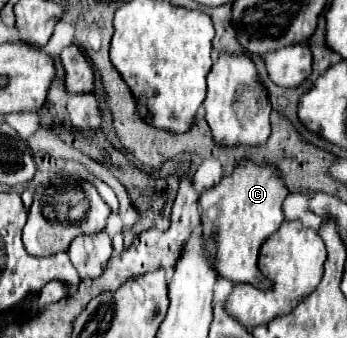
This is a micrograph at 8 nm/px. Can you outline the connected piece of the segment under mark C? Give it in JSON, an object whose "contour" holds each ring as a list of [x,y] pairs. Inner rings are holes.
{"contour":[[[242,160],[216,186],[202,192],[202,228],[206,236],[216,240],[218,254],[214,266],[220,276],[236,284],[248,282],[256,288],[270,286],[270,282],[258,270],[258,250],[274,232],[280,230],[284,222],[282,202],[286,196],[288,188],[284,178],[280,178],[280,172],[272,168],[272,164],[256,164],[252,160]]]}

